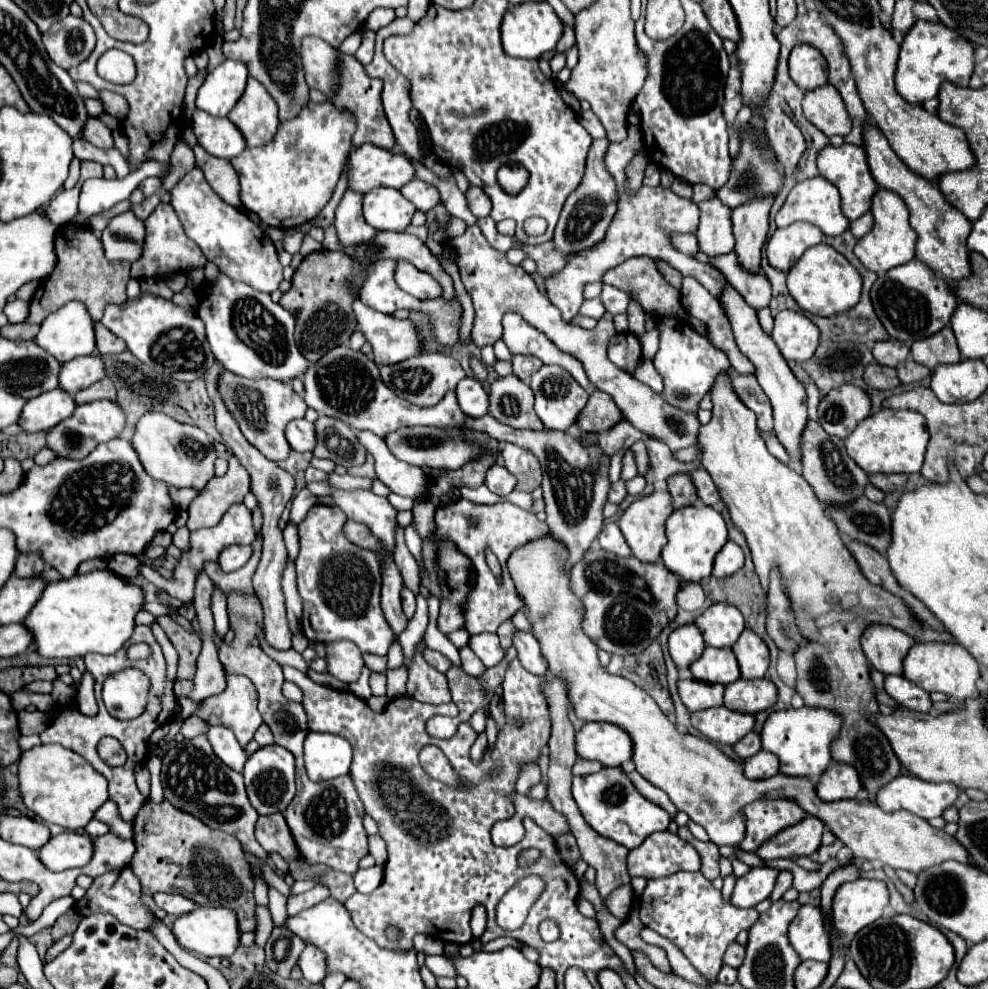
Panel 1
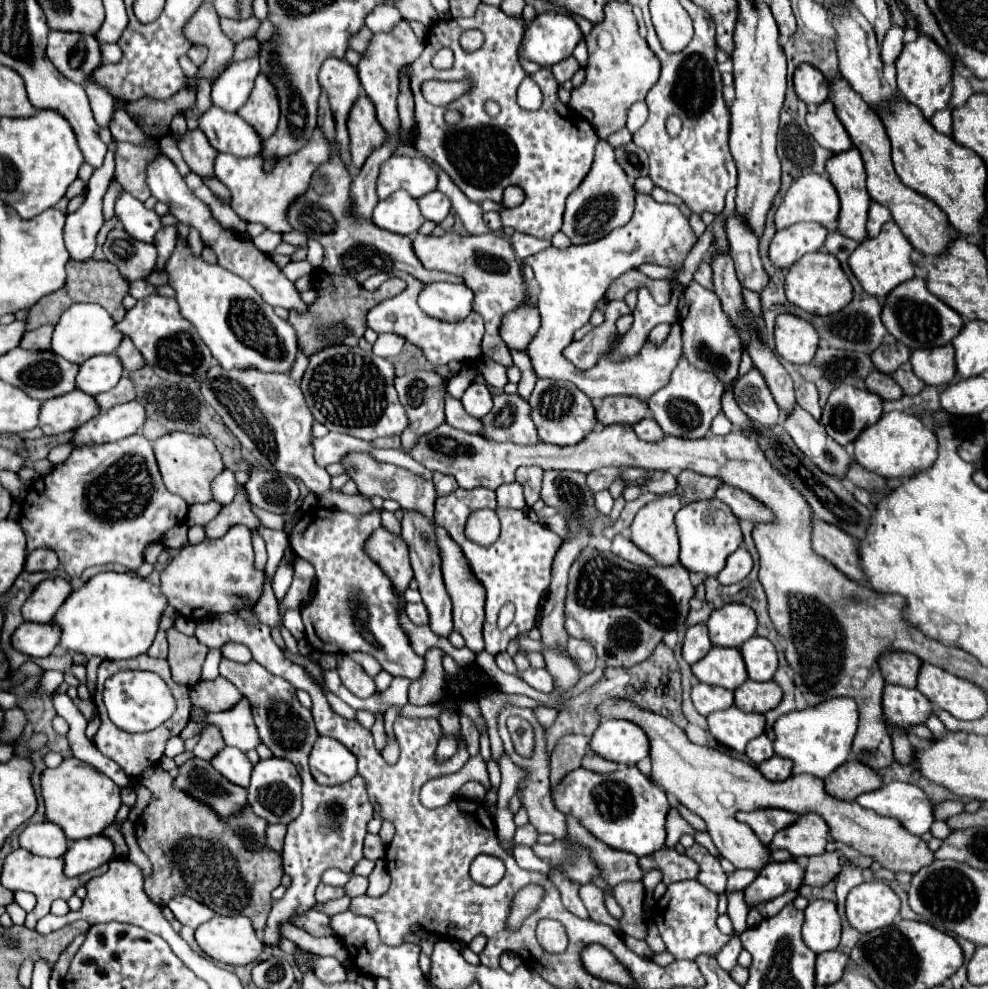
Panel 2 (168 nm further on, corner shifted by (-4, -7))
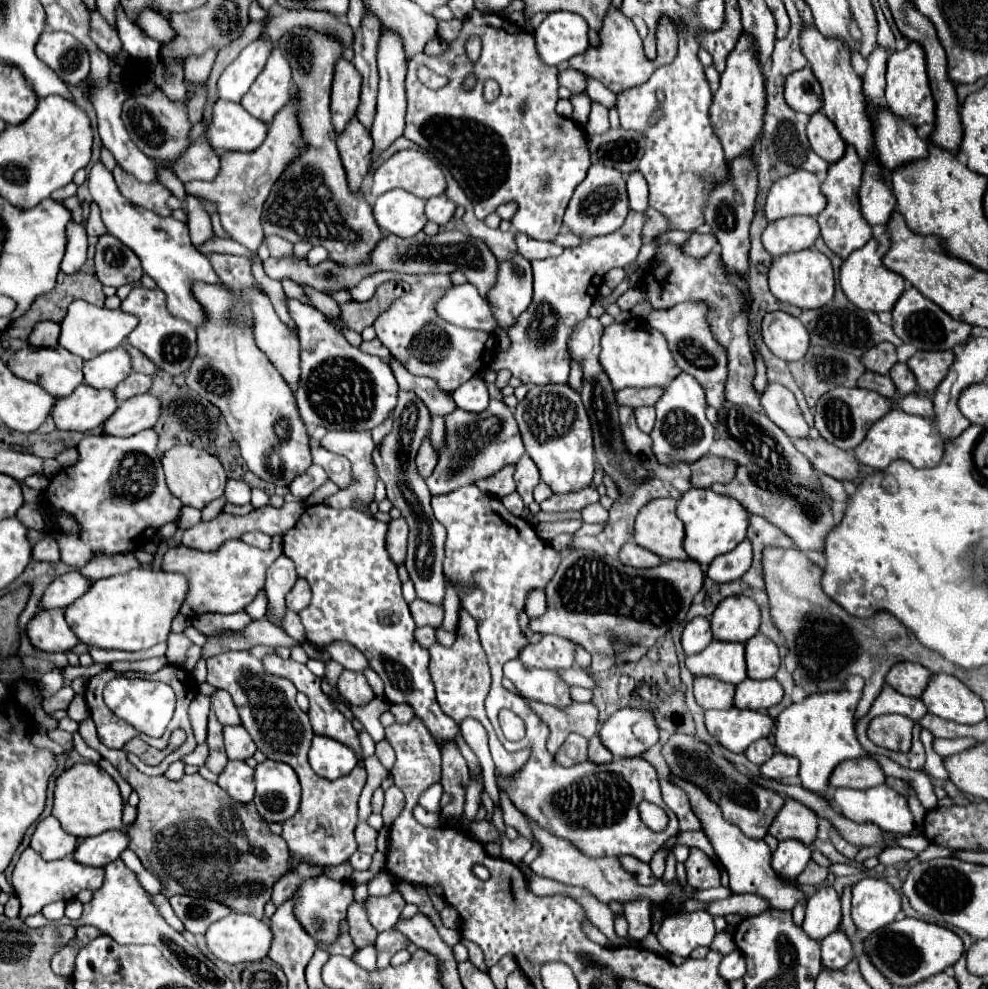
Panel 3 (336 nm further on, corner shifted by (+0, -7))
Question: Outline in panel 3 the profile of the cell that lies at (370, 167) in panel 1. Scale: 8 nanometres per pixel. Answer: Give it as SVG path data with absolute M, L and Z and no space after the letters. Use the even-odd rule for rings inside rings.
M402 150L374 172L372 196L378 198L392 188L402 188L418 198L428 200L444 194L446 180L440 166L428 154L422 150Z

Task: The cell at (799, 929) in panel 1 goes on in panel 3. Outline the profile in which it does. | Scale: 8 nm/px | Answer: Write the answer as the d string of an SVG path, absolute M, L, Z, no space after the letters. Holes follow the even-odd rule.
M822 888L806 904L806 918L802 922L802 930L808 938L820 942L832 932L840 930L842 914L840 914L840 898L834 888Z

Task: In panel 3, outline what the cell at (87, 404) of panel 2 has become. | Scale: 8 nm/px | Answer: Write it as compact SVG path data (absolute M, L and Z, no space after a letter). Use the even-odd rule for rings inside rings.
M80 384L70 396L58 398L52 406L52 420L58 430L90 432L118 408L112 390L96 390L88 384Z

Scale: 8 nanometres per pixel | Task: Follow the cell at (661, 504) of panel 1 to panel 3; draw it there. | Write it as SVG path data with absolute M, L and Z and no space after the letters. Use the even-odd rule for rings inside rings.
M672 498L650 500L636 516L634 542L662 560L686 560L682 540L684 524L676 516L676 502Z

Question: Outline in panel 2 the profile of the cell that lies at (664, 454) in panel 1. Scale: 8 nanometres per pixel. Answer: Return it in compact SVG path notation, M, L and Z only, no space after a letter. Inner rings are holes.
M644 418L642 422L634 424L634 432L642 438L642 440L650 440L650 442L656 442L660 438L664 438L664 432L660 430L660 426L656 424L654 418Z

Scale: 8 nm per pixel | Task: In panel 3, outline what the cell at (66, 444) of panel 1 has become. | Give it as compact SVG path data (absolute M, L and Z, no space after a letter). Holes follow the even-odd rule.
M150 394L132 396L118 404L112 418L102 424L104 434L132 436L146 428L152 428L160 414L160 402Z

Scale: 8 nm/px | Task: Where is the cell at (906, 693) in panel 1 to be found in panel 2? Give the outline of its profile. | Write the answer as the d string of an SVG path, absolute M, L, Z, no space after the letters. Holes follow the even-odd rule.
M894 684L884 686L882 710L888 730L902 728L908 734L910 726L924 724L932 714L932 704L916 688L902 688Z

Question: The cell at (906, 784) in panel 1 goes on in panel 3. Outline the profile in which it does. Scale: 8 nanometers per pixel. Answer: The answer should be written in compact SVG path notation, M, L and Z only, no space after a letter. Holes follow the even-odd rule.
M886 784L868 788L868 790L838 788L834 792L834 804L838 804L840 812L844 812L848 818L852 818L856 822L874 822L892 834L912 834L912 830L914 830L914 816L910 812L908 800Z

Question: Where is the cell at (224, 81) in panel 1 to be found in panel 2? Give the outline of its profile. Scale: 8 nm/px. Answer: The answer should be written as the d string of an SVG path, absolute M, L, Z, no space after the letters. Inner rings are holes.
M256 56L232 62L212 84L212 102L228 112L236 112L240 106L246 104L258 72L260 62Z

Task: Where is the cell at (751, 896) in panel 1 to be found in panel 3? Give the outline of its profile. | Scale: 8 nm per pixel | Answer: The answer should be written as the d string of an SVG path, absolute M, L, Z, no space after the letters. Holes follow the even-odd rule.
M780 842L772 854L772 868L786 882L796 882L810 860L810 848L802 842Z

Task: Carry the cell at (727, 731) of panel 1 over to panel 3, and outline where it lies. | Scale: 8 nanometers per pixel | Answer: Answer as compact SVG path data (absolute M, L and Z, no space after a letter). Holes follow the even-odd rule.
M708 710L706 728L708 732L730 752L744 752L752 742L766 738L772 730L774 720L768 714L752 710Z

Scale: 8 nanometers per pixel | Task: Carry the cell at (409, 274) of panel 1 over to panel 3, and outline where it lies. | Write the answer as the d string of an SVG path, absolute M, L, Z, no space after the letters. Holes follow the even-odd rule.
M472 284L452 286L444 292L444 298L440 298L434 304L436 312L442 320L462 326L462 328L476 328L484 332L494 332L496 320L492 318L490 302L482 298Z

